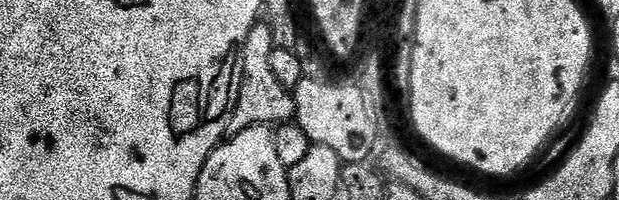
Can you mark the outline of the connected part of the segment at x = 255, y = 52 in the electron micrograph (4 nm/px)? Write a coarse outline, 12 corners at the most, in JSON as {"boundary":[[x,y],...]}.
{"boundary":[[269,24],[240,53],[231,133],[295,119],[294,93],[272,70]]}

